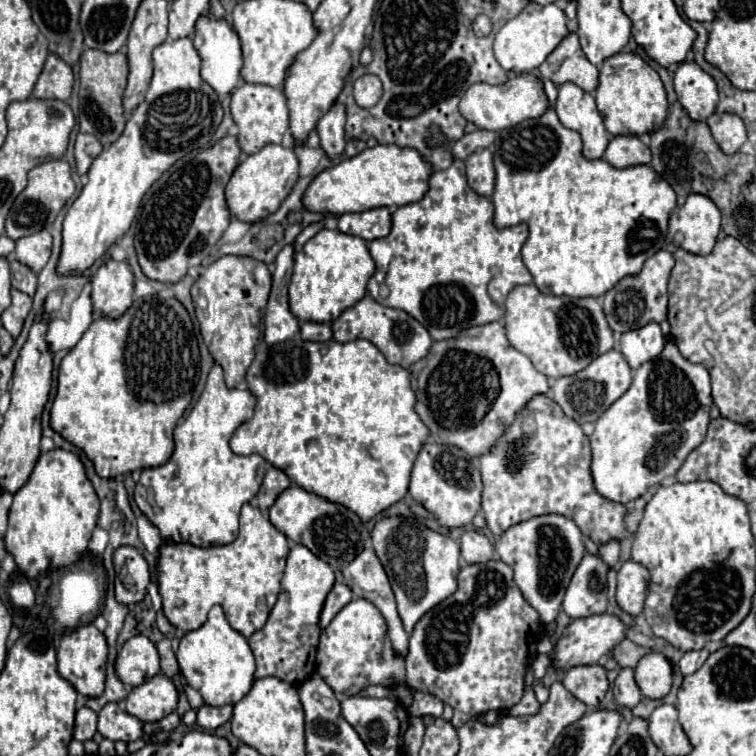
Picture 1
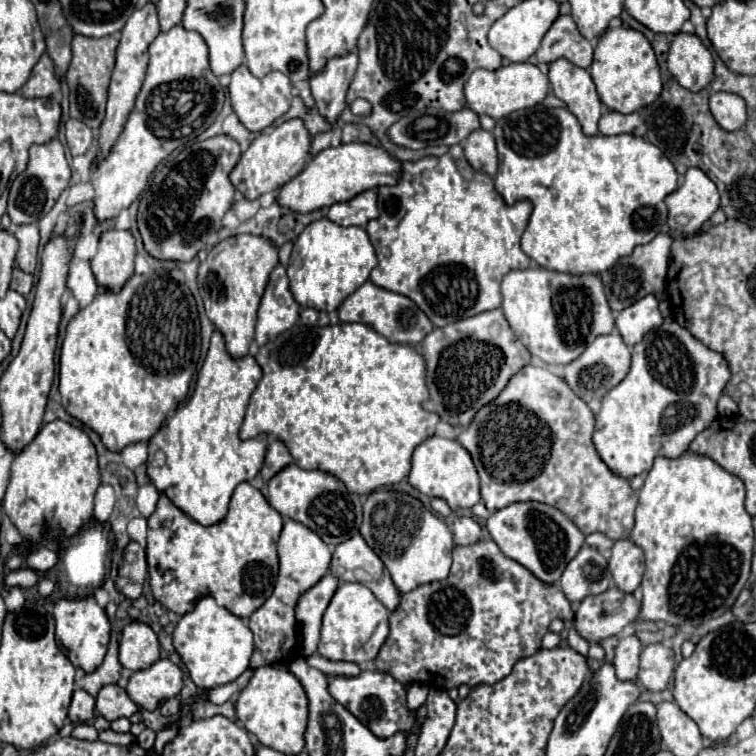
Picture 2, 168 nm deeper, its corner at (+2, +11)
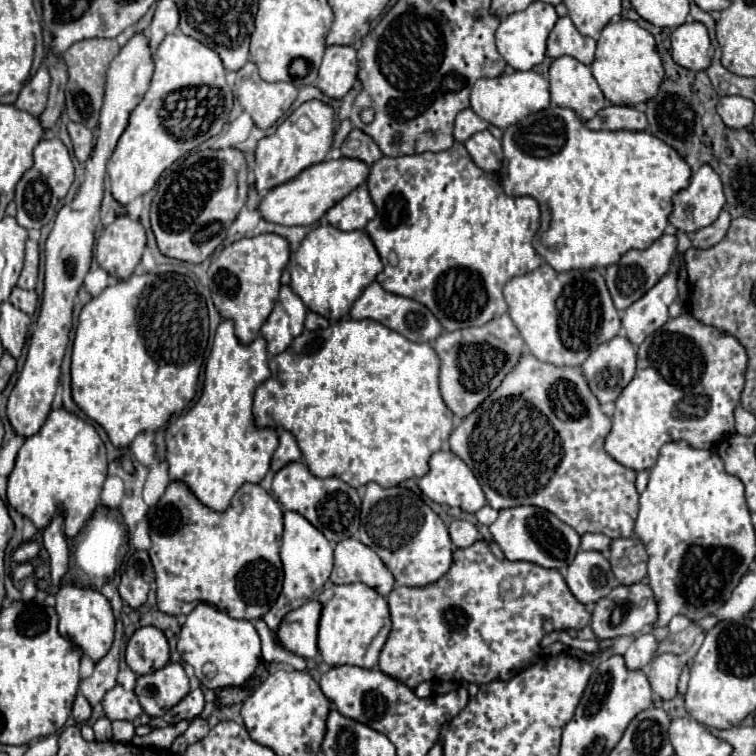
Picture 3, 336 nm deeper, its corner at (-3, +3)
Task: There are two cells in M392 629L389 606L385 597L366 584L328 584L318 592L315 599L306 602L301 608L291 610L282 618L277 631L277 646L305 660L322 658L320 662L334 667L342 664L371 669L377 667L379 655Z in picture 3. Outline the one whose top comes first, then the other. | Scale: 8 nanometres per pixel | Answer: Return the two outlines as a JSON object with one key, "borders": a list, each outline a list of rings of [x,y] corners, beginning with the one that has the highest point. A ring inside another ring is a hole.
{"borders":[[[[328,584],[315,600],[321,604],[318,622],[318,658],[334,667],[342,664],[371,669],[377,667],[379,655],[392,629],[389,606],[385,597],[366,584]]],[[[315,599],[291,610],[282,618],[277,631],[277,646],[305,660],[318,658],[318,622],[321,604]]]]}

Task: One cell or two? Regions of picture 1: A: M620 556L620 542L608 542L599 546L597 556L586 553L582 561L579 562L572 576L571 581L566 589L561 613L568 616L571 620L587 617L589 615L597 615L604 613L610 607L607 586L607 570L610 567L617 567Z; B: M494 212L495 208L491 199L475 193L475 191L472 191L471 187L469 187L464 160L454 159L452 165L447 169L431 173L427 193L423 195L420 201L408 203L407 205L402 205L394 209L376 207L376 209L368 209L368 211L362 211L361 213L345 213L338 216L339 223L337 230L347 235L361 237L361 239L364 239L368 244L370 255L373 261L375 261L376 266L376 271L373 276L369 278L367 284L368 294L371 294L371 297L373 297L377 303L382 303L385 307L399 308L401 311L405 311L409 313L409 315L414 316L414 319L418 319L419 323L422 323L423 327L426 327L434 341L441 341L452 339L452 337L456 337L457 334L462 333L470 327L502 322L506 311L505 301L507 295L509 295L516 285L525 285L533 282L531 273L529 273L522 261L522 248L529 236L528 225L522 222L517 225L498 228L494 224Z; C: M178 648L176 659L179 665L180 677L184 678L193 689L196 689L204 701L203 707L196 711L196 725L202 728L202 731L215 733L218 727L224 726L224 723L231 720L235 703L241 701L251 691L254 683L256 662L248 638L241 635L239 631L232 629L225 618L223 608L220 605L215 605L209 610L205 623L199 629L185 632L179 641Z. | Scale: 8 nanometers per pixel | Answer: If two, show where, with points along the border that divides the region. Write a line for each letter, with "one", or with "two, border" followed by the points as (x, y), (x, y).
A: one
B: two, border (392, 209), (388, 233), (385, 236), (373, 238), (367, 243)
C: two, border (204, 705), (219, 706), (229, 703), (233, 706)

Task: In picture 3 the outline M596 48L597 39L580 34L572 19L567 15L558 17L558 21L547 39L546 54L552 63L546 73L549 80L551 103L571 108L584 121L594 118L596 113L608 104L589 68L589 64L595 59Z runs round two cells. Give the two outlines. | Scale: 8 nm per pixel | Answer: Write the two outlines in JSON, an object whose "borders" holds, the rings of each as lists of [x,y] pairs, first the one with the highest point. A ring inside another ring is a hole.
{"borders":[[[[569,16],[558,17],[547,39],[547,57],[550,60],[560,56],[573,56],[582,64],[591,64],[595,59],[597,39],[583,36]]],[[[560,56],[551,63],[546,73],[551,103],[571,108],[584,121],[594,118],[608,104],[589,65],[573,56]]]]}

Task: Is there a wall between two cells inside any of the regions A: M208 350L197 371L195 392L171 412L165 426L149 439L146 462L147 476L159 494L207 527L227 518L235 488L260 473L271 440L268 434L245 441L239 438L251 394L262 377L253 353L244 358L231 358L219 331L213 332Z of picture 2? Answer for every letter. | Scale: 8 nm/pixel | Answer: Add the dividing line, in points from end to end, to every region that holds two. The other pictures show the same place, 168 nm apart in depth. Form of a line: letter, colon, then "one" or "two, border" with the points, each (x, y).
A: one

